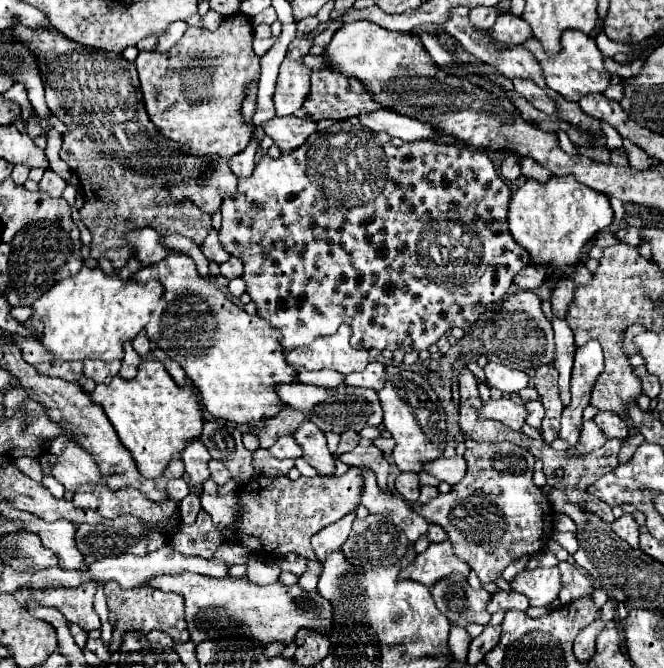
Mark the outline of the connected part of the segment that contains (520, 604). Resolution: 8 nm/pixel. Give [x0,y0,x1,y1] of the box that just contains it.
[488,590,530,614]

